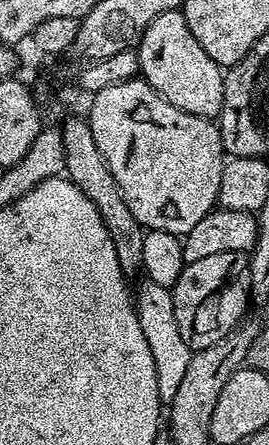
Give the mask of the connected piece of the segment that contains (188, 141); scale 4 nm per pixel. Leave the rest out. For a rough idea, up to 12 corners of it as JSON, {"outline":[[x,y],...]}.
{"outline":[[143,78],[86,112],[130,214],[183,238],[218,204],[219,127]]}

